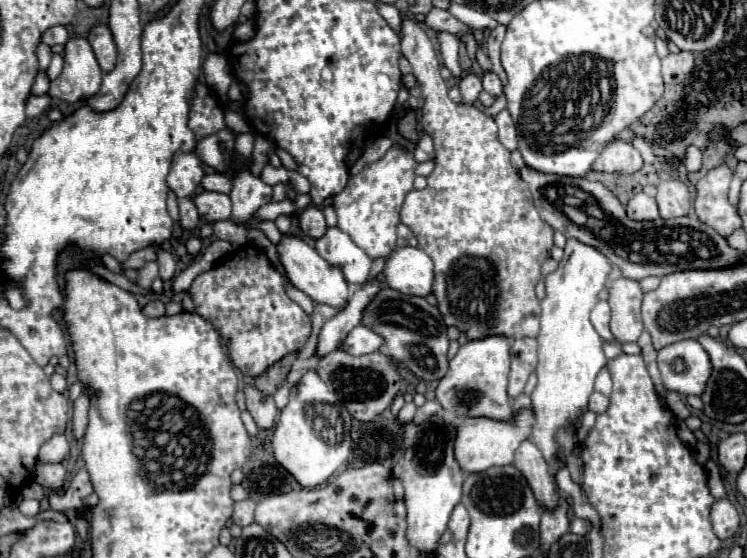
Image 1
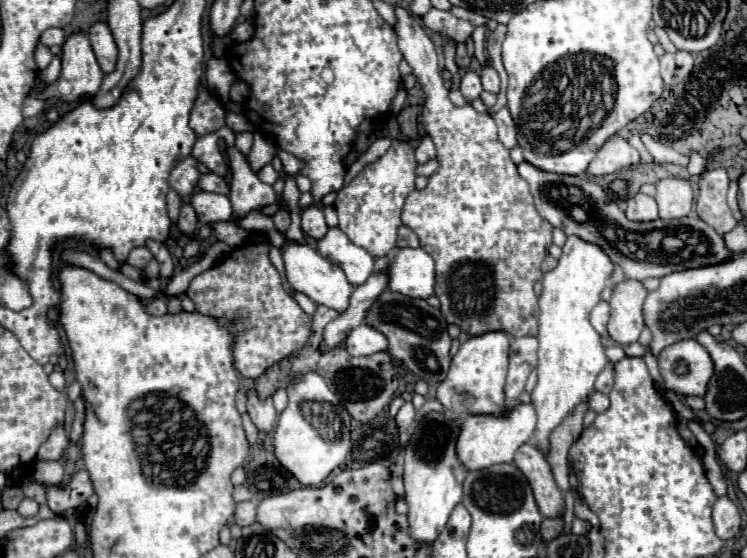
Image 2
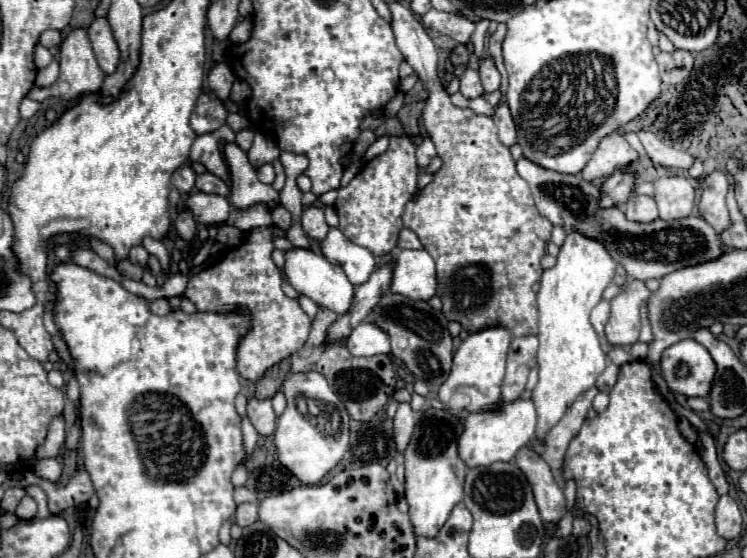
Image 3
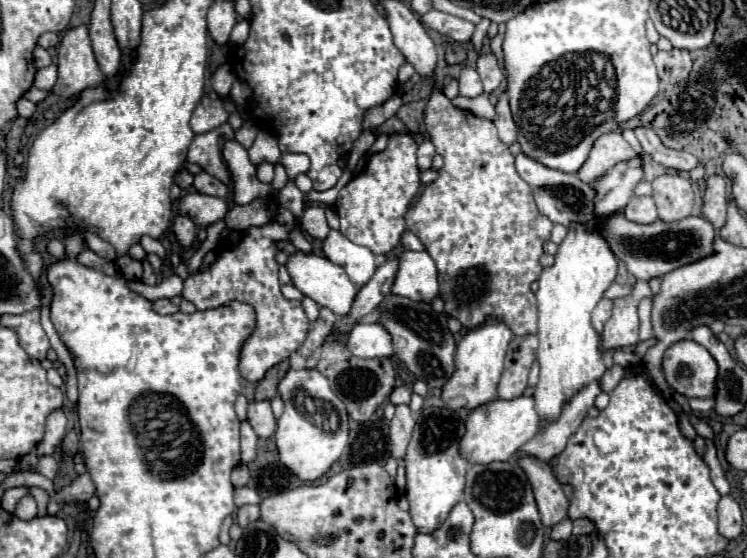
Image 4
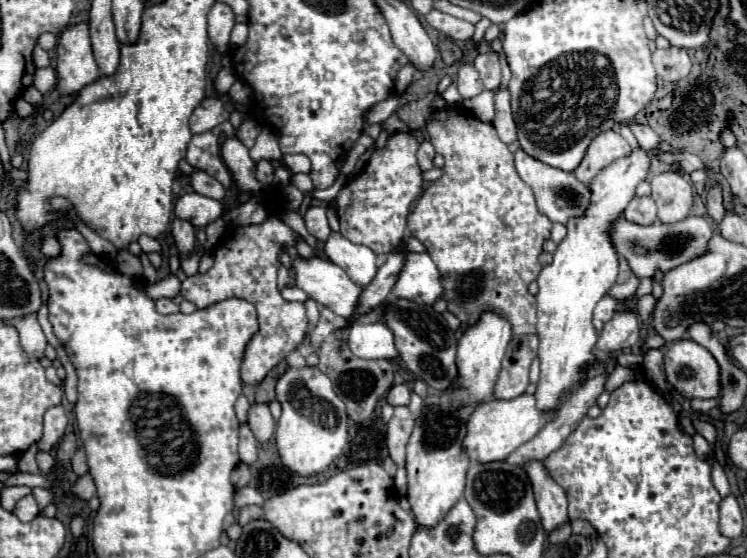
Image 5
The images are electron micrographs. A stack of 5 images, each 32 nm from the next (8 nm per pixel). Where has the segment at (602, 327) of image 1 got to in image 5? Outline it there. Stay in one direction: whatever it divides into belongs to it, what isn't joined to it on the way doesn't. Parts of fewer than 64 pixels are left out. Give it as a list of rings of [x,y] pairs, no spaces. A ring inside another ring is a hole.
[[[604,296],[604,298],[596,304],[596,308],[594,308],[594,328],[600,332],[602,326],[604,326],[616,312],[620,312],[620,310],[624,310],[624,308],[626,308],[626,306],[624,306],[622,300],[612,298],[612,296]]]

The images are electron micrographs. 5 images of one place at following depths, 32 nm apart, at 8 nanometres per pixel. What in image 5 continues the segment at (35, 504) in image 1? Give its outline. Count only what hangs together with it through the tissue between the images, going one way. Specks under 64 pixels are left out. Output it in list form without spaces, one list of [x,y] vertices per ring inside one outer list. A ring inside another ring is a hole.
[[[24,496],[18,504],[16,504],[16,510],[14,514],[22,520],[22,522],[30,522],[34,516],[38,516],[38,504],[34,500],[34,496]]]

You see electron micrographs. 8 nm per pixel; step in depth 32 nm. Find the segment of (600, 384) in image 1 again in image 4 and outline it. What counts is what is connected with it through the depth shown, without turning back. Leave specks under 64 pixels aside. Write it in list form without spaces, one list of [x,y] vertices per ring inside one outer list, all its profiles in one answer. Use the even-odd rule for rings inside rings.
[[[618,364],[610,366],[610,368],[602,374],[602,378],[600,378],[602,390],[604,390],[604,392],[612,392],[612,390],[616,388],[616,384],[620,384],[620,380],[622,380],[624,376],[626,376],[626,368],[622,368],[622,366],[618,366]]]

